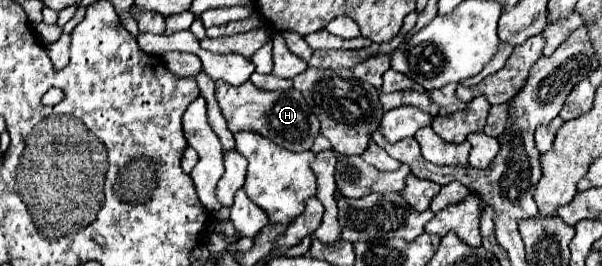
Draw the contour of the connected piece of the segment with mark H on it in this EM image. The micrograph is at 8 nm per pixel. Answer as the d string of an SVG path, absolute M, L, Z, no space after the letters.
M217 81L215 97L217 97L219 109L231 133L255 131L271 139L275 145L281 145L289 151L309 151L315 137L319 135L319 121L297 89L287 89L287 93L285 91L263 91L255 87L251 81L239 87L233 87L225 81Z

